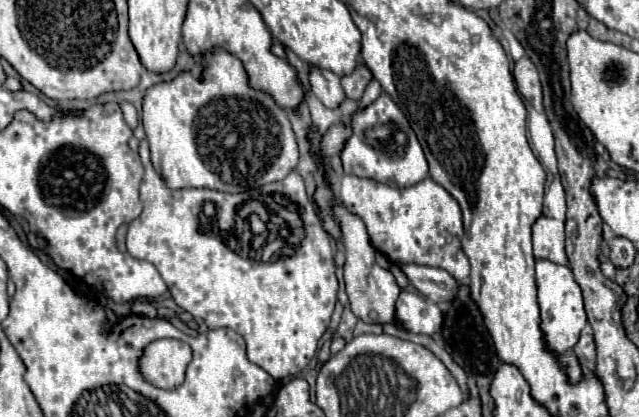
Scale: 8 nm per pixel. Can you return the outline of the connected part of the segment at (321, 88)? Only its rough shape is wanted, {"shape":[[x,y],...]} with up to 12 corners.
{"shape":[[311,68],[313,94],[337,108],[345,100],[341,78],[329,70]]}

